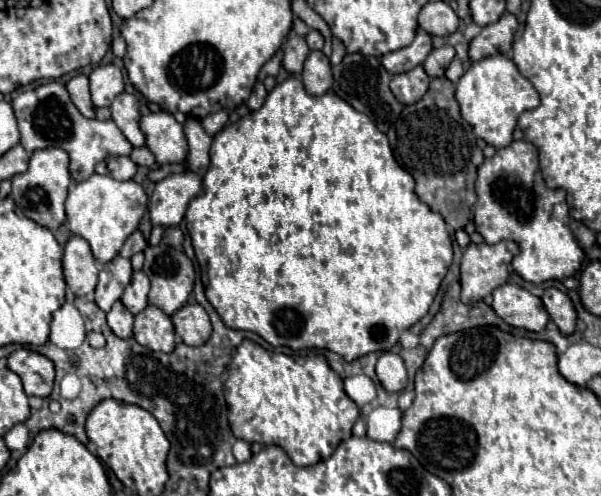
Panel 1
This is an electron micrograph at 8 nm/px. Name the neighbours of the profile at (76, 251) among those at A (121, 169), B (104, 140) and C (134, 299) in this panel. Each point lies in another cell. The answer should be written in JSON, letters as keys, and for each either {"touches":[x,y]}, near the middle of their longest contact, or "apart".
{"A":"apart","B":"apart","C":"apart"}

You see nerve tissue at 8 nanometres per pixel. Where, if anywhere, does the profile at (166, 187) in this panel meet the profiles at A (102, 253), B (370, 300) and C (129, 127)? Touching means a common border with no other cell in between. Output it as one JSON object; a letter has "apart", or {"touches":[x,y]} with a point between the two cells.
{"A":{"touches":[148,202]},"B":{"touches":[195,196]},"C":"apart"}

